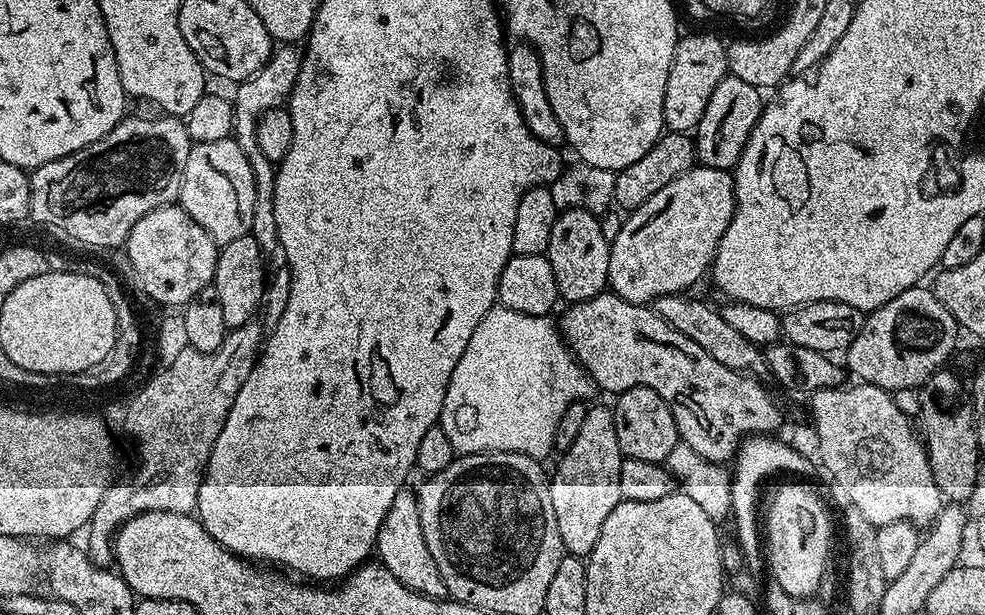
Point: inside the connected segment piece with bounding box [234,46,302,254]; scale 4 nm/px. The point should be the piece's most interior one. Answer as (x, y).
(268, 88)

